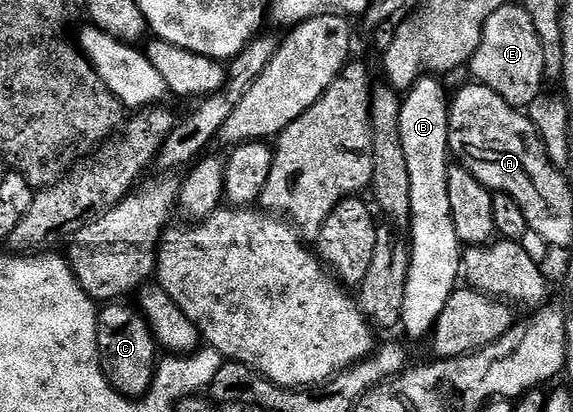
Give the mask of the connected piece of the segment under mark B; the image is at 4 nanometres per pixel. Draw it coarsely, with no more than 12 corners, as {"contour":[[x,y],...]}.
{"contour":[[440,78],[404,92],[413,248],[400,326],[432,332],[459,287]]}

